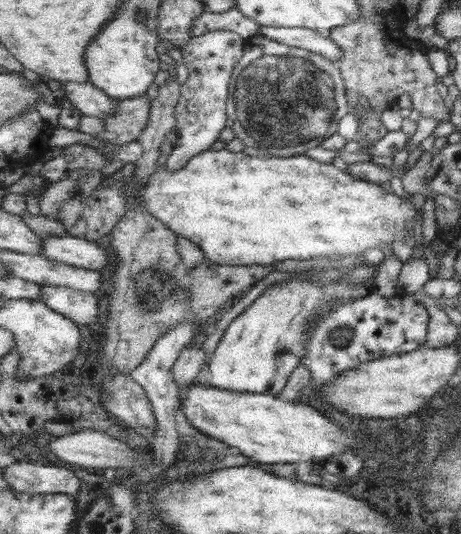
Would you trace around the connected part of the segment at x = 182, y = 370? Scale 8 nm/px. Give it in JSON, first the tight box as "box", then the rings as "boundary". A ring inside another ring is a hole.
{"box":[173,345,207,396],"boundary":[[[189,345],[183,349],[176,365],[173,366],[173,377],[177,381],[177,386],[181,390],[181,396],[185,396],[188,390],[196,383],[197,375],[206,362],[207,355],[202,347],[195,348]]]}

